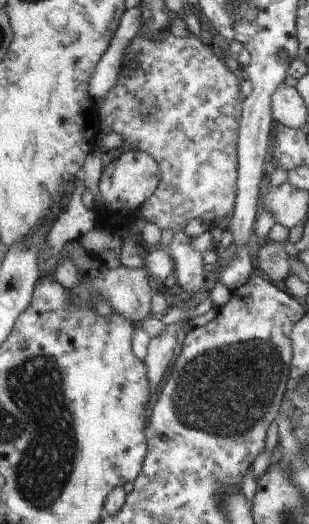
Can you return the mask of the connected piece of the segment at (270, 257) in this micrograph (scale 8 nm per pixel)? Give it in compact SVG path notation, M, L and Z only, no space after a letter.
M269 240L258 248L259 272L274 284L282 286L282 283L289 276L291 266L288 259L289 255L286 254L282 243Z

